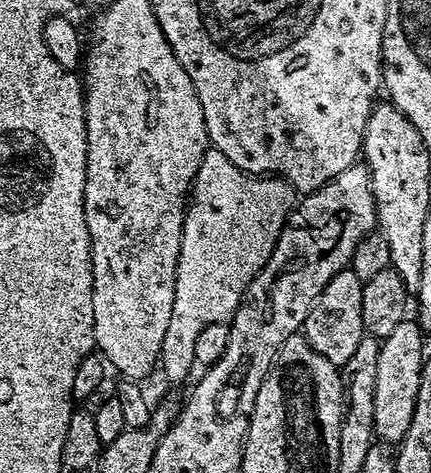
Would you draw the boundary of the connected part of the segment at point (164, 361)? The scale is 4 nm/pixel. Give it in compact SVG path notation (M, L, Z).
M210 148L203 154L198 171L194 176L194 185L190 187L186 215L182 218L182 239L176 264L176 284L172 300L172 318L168 320L168 332L164 332L164 344L160 355L160 374L170 382L182 382L194 366L194 349L198 346L198 337L209 326L229 323L236 308L241 304L250 281L264 268L272 256L276 240L292 209L285 198L292 194L277 176L255 176L236 168L224 156L224 152Z

